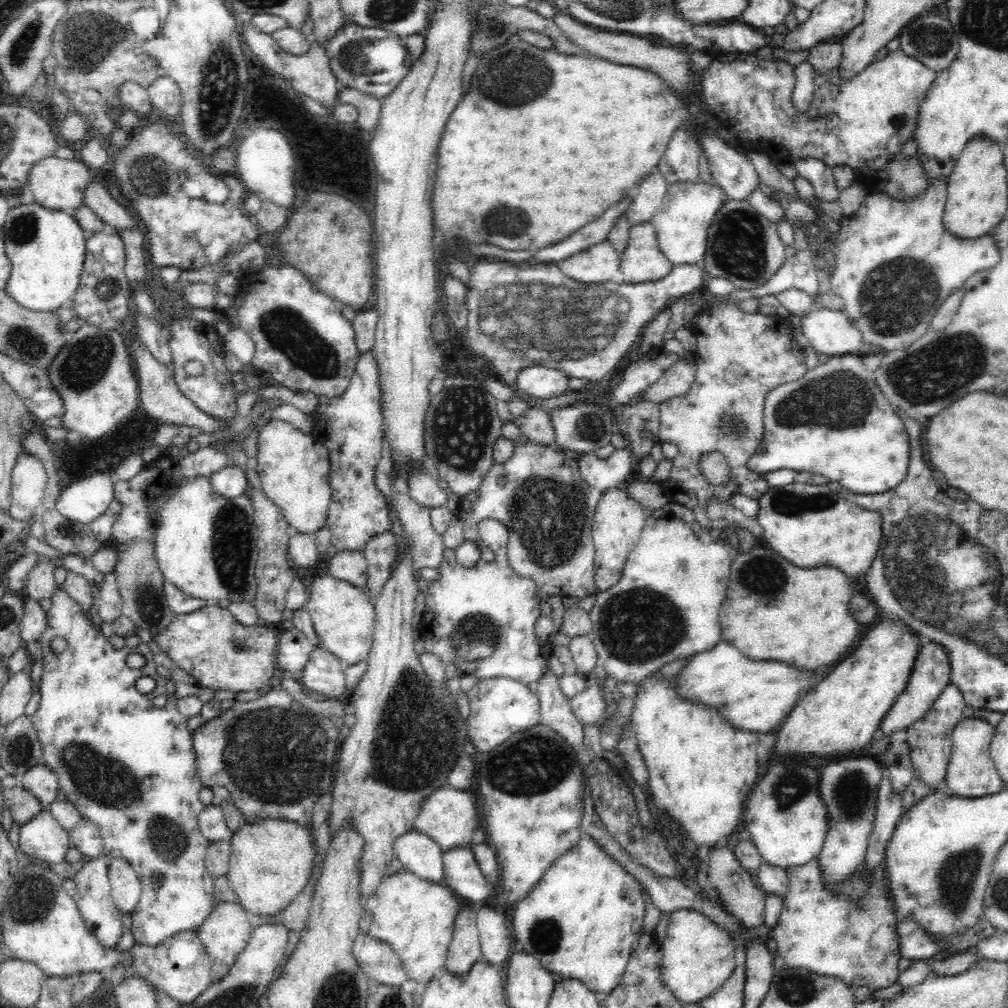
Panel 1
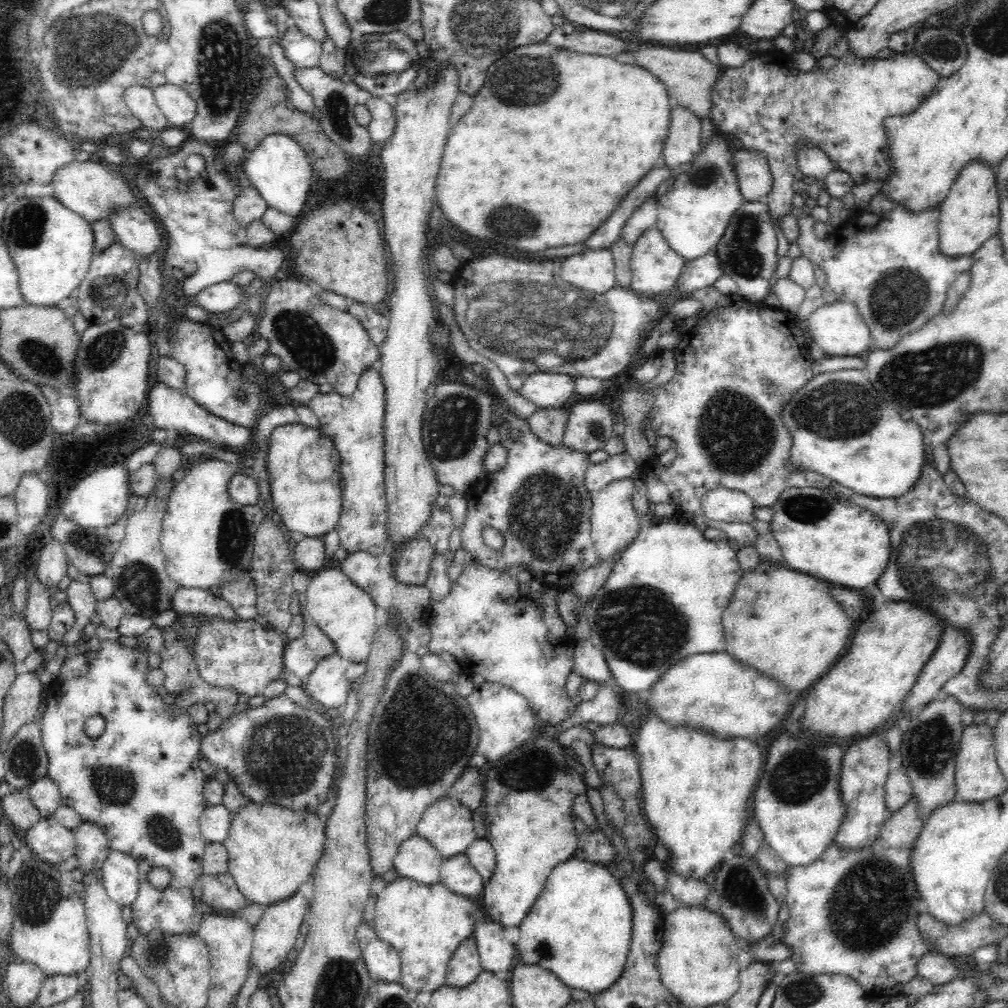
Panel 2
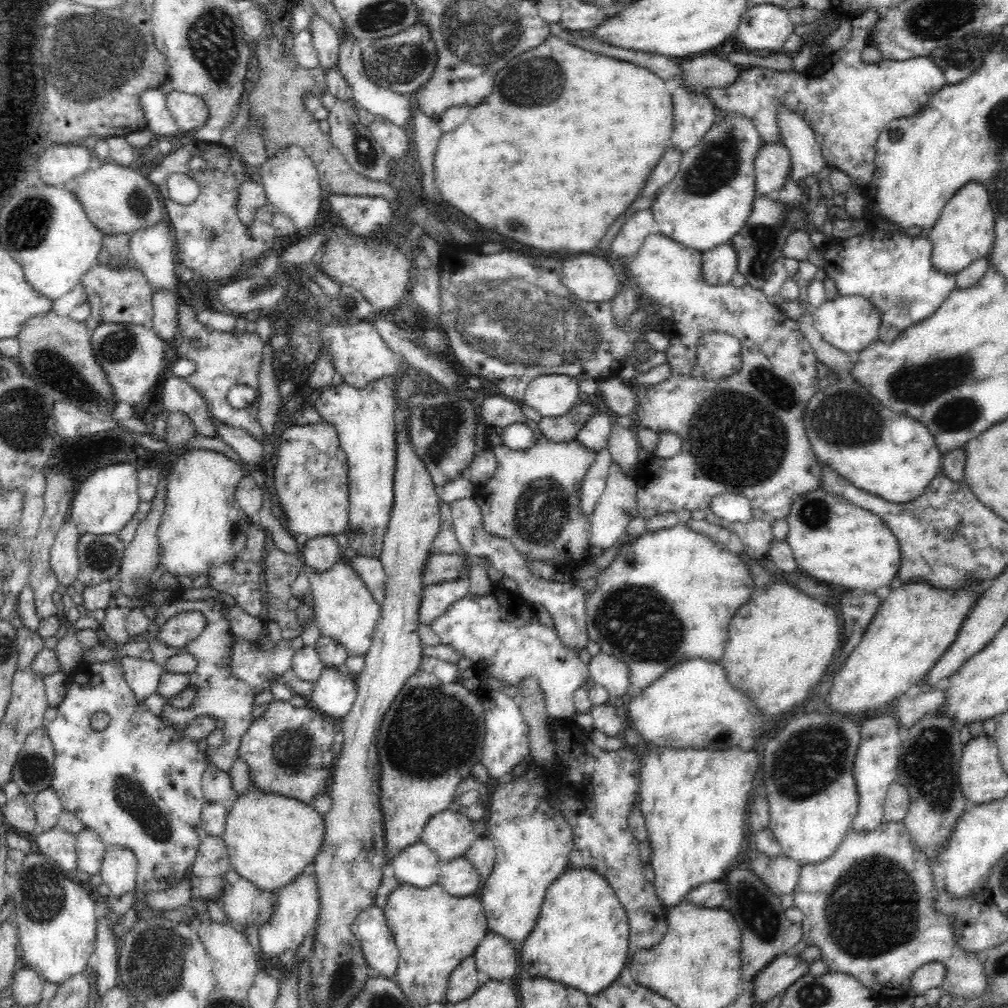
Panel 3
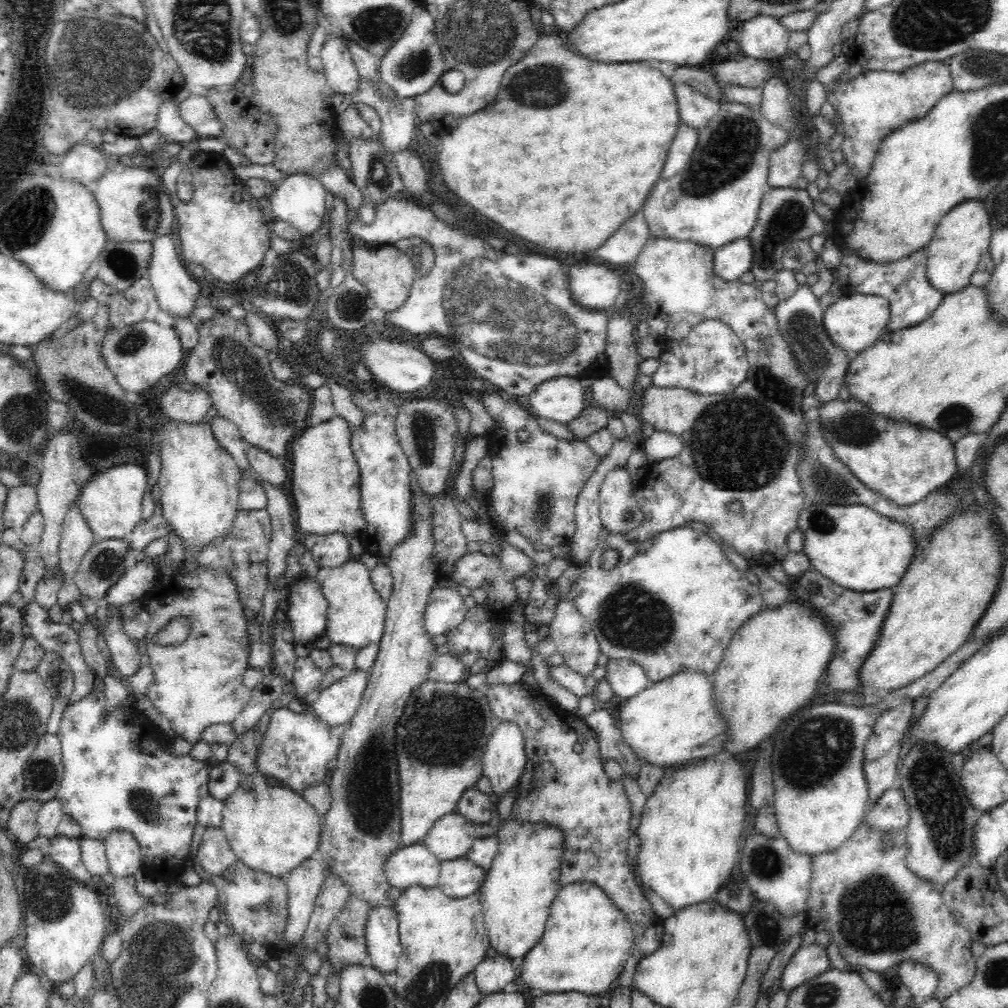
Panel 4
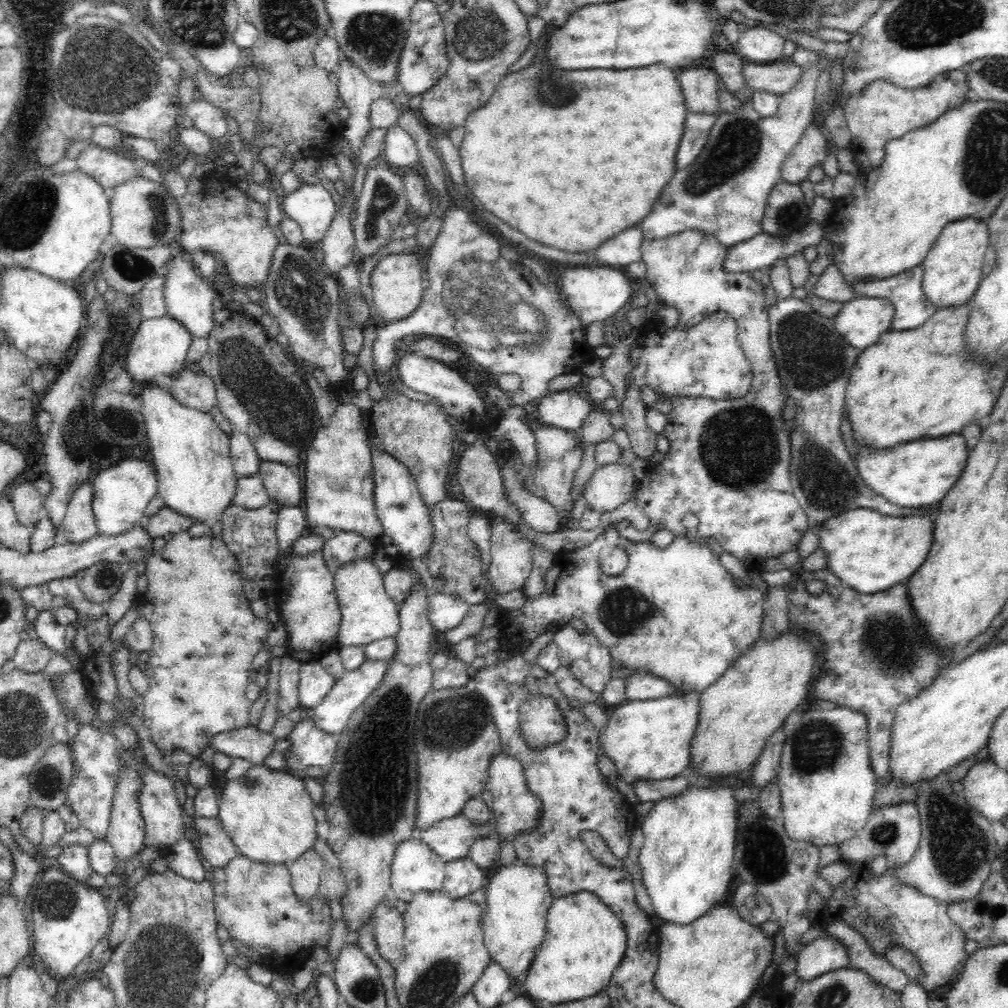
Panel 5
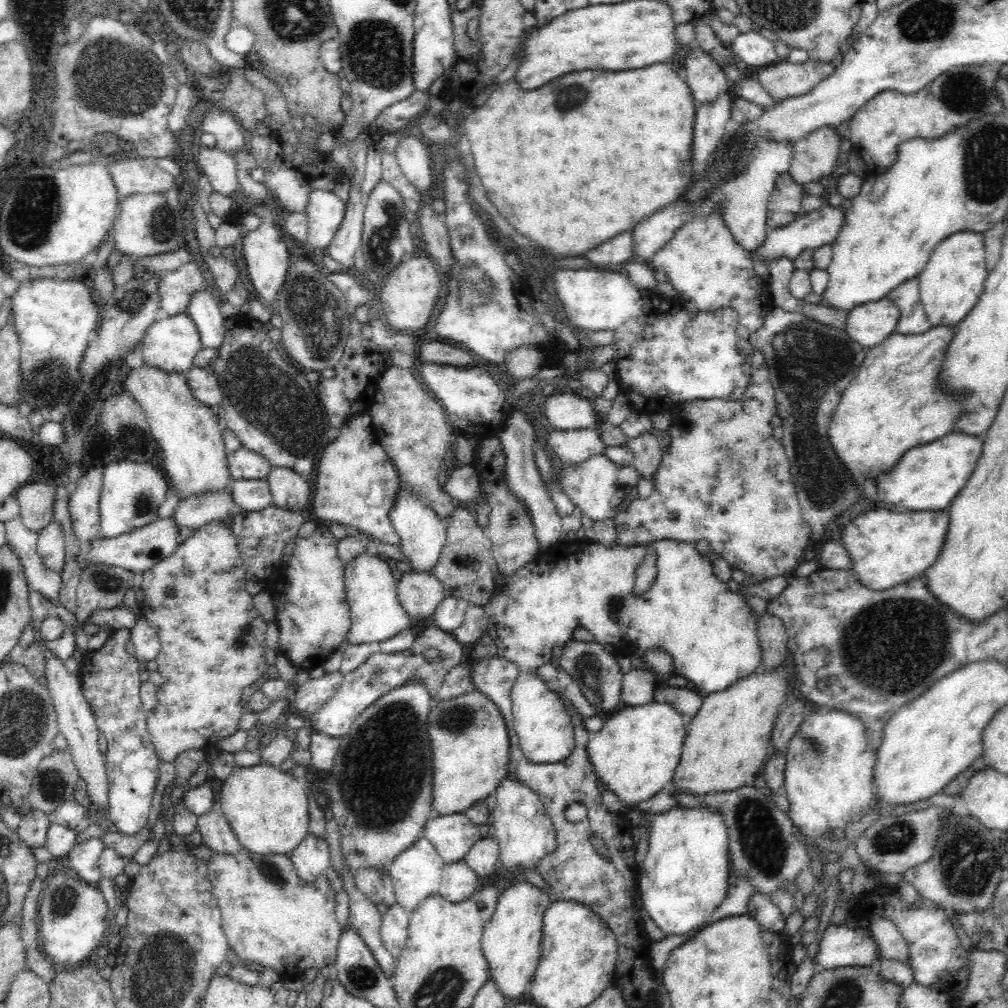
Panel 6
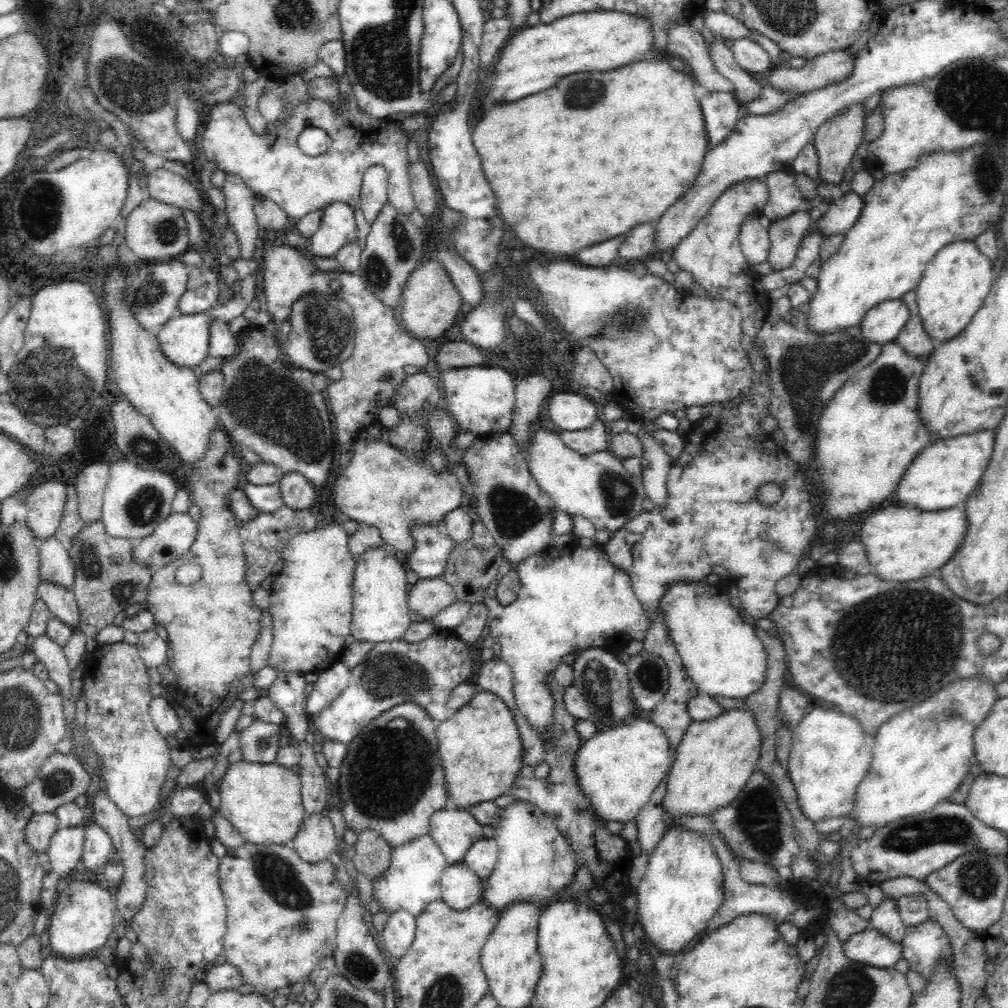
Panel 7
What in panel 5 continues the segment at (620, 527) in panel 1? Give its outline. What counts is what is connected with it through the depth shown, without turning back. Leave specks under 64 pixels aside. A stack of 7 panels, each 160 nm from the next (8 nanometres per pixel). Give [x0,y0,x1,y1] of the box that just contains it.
[584,462,634,512]

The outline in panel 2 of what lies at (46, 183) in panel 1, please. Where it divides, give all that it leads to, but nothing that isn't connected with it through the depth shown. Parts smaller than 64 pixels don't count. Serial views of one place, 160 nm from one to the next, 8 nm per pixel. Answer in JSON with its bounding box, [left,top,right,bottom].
[51,160,139,223]

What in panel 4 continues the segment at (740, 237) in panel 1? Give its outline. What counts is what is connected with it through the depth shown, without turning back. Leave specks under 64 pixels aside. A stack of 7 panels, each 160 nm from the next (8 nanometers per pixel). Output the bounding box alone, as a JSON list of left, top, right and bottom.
[748,186,830,281]

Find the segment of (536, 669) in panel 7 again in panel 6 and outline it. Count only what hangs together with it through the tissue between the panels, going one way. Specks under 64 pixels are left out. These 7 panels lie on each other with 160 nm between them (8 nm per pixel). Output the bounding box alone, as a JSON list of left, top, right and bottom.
[483,540,761,763]

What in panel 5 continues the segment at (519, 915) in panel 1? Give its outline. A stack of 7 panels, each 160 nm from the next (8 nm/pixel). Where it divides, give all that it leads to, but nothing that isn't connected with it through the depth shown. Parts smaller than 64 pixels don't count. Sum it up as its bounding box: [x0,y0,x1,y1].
[526,891,627,1004]

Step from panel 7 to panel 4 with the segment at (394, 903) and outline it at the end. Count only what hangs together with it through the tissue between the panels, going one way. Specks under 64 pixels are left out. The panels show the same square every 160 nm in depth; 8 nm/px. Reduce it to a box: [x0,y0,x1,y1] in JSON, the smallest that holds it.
[385,842,441,891]

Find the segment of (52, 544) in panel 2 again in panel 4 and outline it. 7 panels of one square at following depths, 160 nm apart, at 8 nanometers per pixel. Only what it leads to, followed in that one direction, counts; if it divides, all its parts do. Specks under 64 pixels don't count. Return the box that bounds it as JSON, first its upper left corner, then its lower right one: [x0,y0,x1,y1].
[57,503,96,608]

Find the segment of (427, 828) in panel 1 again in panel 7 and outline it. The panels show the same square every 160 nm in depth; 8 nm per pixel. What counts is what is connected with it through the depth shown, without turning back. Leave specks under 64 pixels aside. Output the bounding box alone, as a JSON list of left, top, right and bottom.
[429,809,484,865]

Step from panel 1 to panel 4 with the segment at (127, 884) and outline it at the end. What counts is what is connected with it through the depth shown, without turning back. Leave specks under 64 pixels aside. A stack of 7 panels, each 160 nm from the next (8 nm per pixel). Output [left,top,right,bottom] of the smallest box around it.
[105,832,142,878]

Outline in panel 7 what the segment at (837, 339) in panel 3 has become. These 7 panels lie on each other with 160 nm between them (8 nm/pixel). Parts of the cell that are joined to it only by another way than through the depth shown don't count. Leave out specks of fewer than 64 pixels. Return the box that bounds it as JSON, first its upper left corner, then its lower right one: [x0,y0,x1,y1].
[860,300,910,344]

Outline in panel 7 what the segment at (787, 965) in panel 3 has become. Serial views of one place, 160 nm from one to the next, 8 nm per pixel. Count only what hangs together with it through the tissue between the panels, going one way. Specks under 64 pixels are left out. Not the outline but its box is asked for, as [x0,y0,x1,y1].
[840,926,902,968]

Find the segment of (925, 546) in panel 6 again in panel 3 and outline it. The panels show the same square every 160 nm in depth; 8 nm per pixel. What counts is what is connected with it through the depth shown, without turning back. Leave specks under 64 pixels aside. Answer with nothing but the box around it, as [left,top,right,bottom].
[785,489,900,593]

